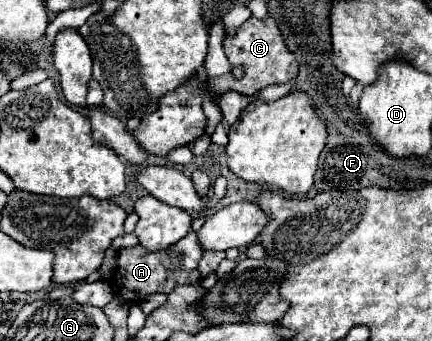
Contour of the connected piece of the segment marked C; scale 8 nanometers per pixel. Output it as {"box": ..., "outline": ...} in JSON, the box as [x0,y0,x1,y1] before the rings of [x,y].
{"box":[204,16,298,96],"outline":[[[266,16],[262,20],[258,18],[248,18],[234,36],[226,36],[222,40],[224,52],[228,56],[228,62],[232,66],[244,66],[246,68],[246,76],[242,80],[236,80],[232,74],[222,74],[214,80],[206,80],[204,88],[208,90],[208,94],[218,94],[222,96],[224,92],[228,92],[230,88],[236,88],[238,94],[244,96],[252,96],[258,90],[270,86],[270,84],[282,84],[288,82],[290,78],[294,78],[298,74],[298,60],[296,56],[286,48],[284,38],[280,34],[280,28],[276,24],[276,20],[272,16]]]}

